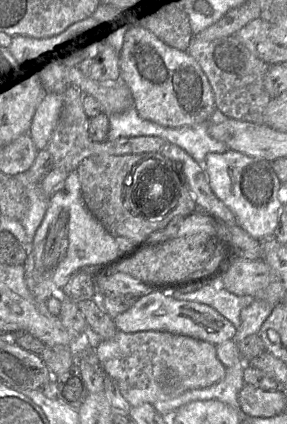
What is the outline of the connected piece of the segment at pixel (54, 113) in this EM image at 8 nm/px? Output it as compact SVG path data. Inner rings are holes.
M46 92L38 106L29 130L37 150L46 148L59 121L63 108L63 96L55 92Z

